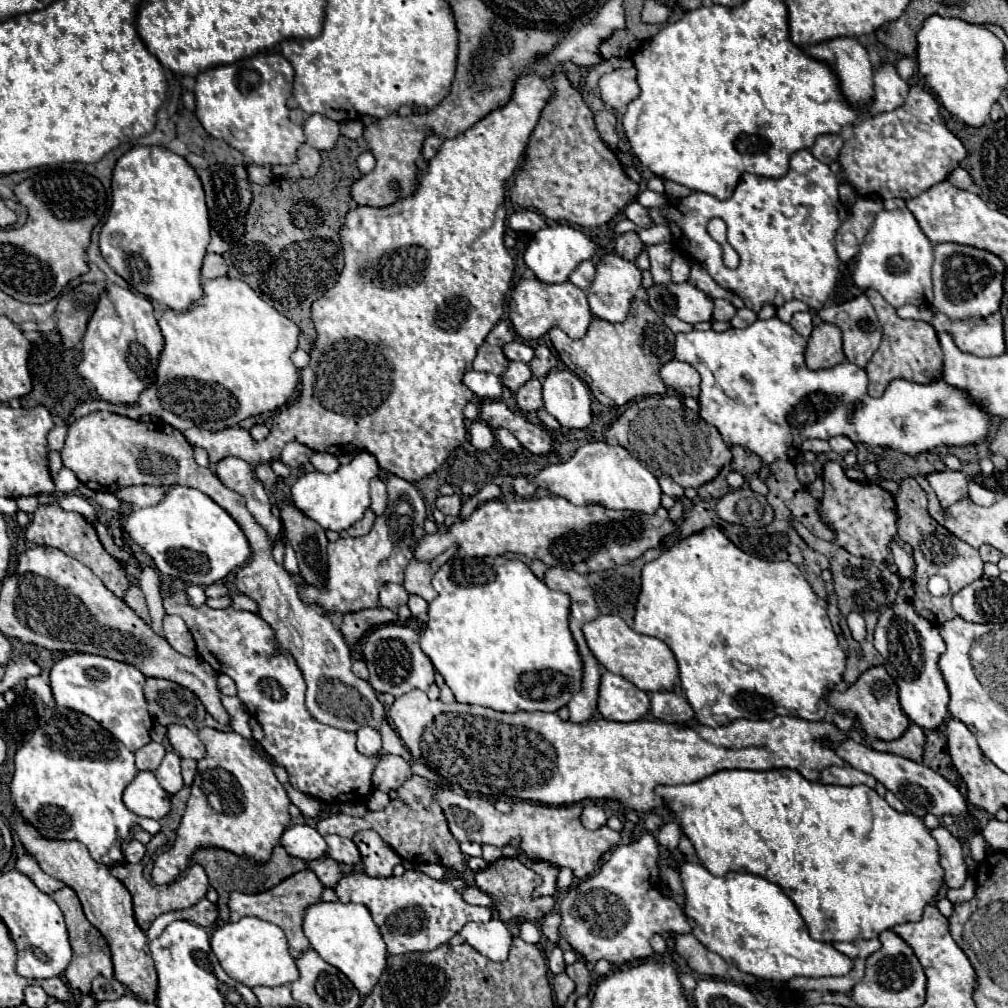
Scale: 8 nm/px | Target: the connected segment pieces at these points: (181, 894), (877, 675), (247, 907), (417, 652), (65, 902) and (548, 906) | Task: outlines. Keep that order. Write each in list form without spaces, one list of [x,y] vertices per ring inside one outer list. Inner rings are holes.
[[[156,834],[146,845],[146,854],[141,862],[138,862],[138,864],[126,864],[126,862],[122,862],[122,864],[116,864],[116,866],[110,868],[112,876],[118,878],[118,880],[128,888],[128,892],[132,894],[132,900],[134,900],[134,918],[136,918],[138,926],[140,926],[144,932],[150,928],[150,924],[152,924],[152,920],[154,920],[156,916],[160,916],[160,914],[164,914],[164,912],[170,912],[170,910],[190,908],[190,906],[194,906],[202,896],[206,896],[206,890],[208,890],[208,878],[206,878],[206,872],[204,872],[204,868],[202,868],[200,864],[194,864],[192,868],[188,868],[182,878],[174,880],[174,882],[168,884],[168,886],[154,886],[154,884],[150,884],[150,882],[144,878],[142,870],[144,870],[147,863],[152,860],[156,851],[162,847],[162,844],[167,844],[167,838],[164,838],[164,834]]]
[[[874,666],[870,670],[866,670],[848,690],[844,692],[830,692],[828,696],[828,704],[840,712],[854,712],[856,718],[860,720],[864,732],[872,738],[880,738],[880,740],[896,740],[900,738],[908,726],[910,726],[910,718],[902,712],[902,706],[898,702],[898,686],[894,684],[894,680],[888,676],[884,666]]]
[[[306,868],[306,870],[296,872],[294,876],[286,878],[284,882],[280,882],[280,884],[274,886],[272,890],[266,890],[266,892],[260,892],[260,894],[232,892],[232,894],[230,894],[230,900],[228,900],[230,922],[238,922],[238,920],[244,918],[244,916],[256,916],[256,918],[260,918],[260,920],[266,920],[266,922],[276,924],[278,928],[282,928],[282,932],[284,932],[286,938],[288,938],[290,956],[296,958],[296,956],[304,954],[304,952],[310,948],[310,942],[308,942],[308,938],[306,938],[304,932],[302,932],[304,908],[310,906],[310,904],[320,902],[322,890],[324,890],[324,886],[322,886],[322,882],[318,880],[318,876],[316,876],[312,870]]]
[[[386,624],[380,628],[374,628],[364,644],[364,662],[368,666],[370,678],[368,682],[372,684],[374,690],[378,692],[390,692],[396,698],[418,688],[418,690],[428,690],[428,686],[434,682],[434,668],[432,662],[424,656],[418,644],[420,636],[408,626],[396,626],[396,624]]]
[[[64,886],[62,890],[54,892],[52,898],[54,898],[54,902],[60,906],[60,910],[64,914],[68,936],[70,936],[70,946],[72,946],[72,954],[74,954],[70,966],[64,972],[66,982],[68,982],[68,986],[74,992],[80,992],[82,996],[84,994],[90,994],[90,982],[92,982],[92,978],[96,978],[100,974],[104,978],[112,978],[112,974],[114,974],[114,970],[112,970],[112,958],[110,958],[110,948],[108,948],[106,940],[102,938],[102,934],[86,920],[84,912],[80,908],[80,900],[78,900],[76,892],[72,892],[72,888]]]
[[[498,858],[496,862],[488,864],[486,870],[480,870],[476,874],[476,886],[482,892],[486,892],[488,896],[494,898],[494,906],[496,906],[496,910],[500,914],[500,920],[510,928],[512,936],[520,934],[520,924],[522,922],[526,922],[526,920],[530,920],[530,922],[540,920],[540,918],[544,918],[546,914],[550,914],[554,910],[556,900],[552,896],[532,898],[532,890],[536,886],[540,886],[540,884],[542,884],[542,878],[534,870],[530,870],[528,866],[524,866],[518,858]],[[514,918],[518,922],[510,924]]]

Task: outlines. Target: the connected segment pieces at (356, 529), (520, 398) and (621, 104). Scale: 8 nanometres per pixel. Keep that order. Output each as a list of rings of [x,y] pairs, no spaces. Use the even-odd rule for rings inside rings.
[[[368,508],[368,510],[364,512],[364,518],[362,518],[360,522],[356,522],[356,524],[348,530],[348,534],[350,534],[350,536],[364,536],[364,534],[368,534],[370,528],[372,528],[372,524],[374,524],[374,518],[376,518],[376,514]]]
[[[538,378],[528,380],[518,392],[516,392],[516,402],[520,410],[524,412],[536,412],[542,408],[542,384]]]
[[[618,68],[598,82],[600,98],[614,110],[624,110],[640,92],[636,84],[636,68]]]

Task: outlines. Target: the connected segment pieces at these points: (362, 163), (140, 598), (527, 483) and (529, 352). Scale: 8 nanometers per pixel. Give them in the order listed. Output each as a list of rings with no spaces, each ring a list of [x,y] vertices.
[[[364,152],[364,154],[358,156],[358,168],[360,168],[362,174],[372,172],[374,170],[374,164],[376,164],[376,160],[374,160],[374,156],[370,152]]]
[[[132,584],[132,586],[128,588],[128,592],[126,592],[126,596],[124,596],[124,602],[126,602],[146,624],[152,622],[152,620],[150,620],[150,614],[148,614],[146,600],[144,600],[144,594],[142,594],[142,590],[140,590],[136,584]]]
[[[514,476],[514,492],[520,498],[530,498],[536,494],[536,484],[526,476]]]
[[[512,340],[512,342],[508,342],[508,344],[504,346],[504,356],[506,356],[508,360],[520,360],[520,362],[530,364],[530,360],[534,358],[534,350],[532,350],[530,346],[518,342],[518,340]]]

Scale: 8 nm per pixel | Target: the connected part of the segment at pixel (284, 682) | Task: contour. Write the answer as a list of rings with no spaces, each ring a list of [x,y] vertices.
[[[182,590],[166,596],[164,608],[166,608],[166,614],[180,616],[186,622],[186,626],[196,642],[196,652],[200,654],[200,658],[204,662],[208,662],[216,672],[226,674],[236,682],[238,698],[242,700],[242,704],[248,708],[248,712],[258,720],[258,724],[264,730],[264,740],[260,744],[280,766],[286,768],[288,782],[296,790],[300,790],[312,798],[318,798],[326,804],[358,802],[358,800],[364,800],[364,796],[368,796],[372,792],[372,768],[376,766],[376,760],[380,760],[380,756],[372,756],[372,760],[368,760],[366,756],[360,756],[356,752],[356,734],[354,732],[344,732],[344,730],[338,730],[338,728],[332,728],[332,726],[312,720],[310,712],[304,706],[306,682],[302,680],[302,672],[300,672],[296,660],[292,658],[292,654],[288,650],[284,650],[276,642],[274,630],[258,614],[252,614],[246,610],[234,610],[234,608],[214,610],[208,604],[190,606],[186,592],[182,592]]]

